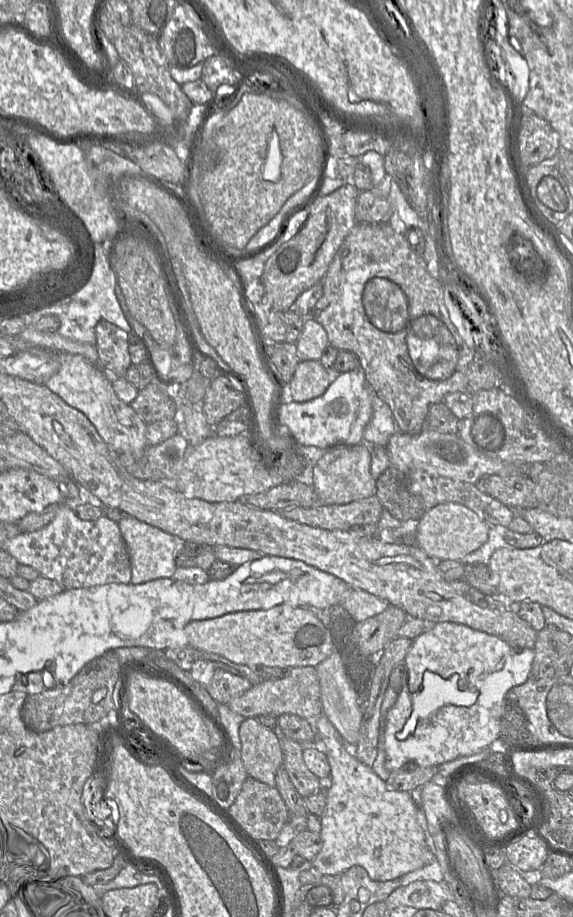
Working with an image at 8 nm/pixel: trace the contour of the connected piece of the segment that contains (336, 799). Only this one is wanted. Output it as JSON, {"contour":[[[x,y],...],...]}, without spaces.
{"contour":[[[324,715],[313,720],[320,747],[331,767],[332,787],[327,793],[326,808],[321,816],[322,849],[312,861],[322,875],[342,875],[352,866],[362,866],[375,881],[389,881],[420,869],[435,860],[429,848],[427,820],[424,811],[416,804],[410,792],[392,791],[372,768],[355,757],[355,745],[344,740],[331,721]]]}

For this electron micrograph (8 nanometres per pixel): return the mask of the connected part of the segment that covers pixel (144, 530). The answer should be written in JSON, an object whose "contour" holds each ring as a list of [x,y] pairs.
{"contour":[[[126,516],[118,522],[121,536],[127,547],[132,584],[142,584],[158,578],[171,578],[176,571],[176,553],[179,538],[162,529]]]}

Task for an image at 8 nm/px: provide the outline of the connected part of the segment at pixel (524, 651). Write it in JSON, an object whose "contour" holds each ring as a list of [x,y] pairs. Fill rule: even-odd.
{"contour":[[[439,622],[432,628],[427,628],[421,635],[414,639],[404,663],[408,669],[408,683],[403,685],[394,706],[390,709],[386,719],[385,742],[386,752],[385,767],[389,772],[406,770],[409,765],[419,767],[440,766],[462,756],[470,756],[488,748],[500,737],[501,719],[505,710],[505,695],[513,687],[524,684],[531,676],[532,663],[535,657],[533,648],[514,648],[504,640],[486,632],[472,629],[466,625],[454,622]]]}

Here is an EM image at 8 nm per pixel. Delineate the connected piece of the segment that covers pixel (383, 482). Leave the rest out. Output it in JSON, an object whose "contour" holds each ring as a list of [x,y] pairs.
{"contour":[[[389,466],[376,480],[375,496],[384,509],[401,522],[419,521],[426,512],[421,499],[411,492],[404,473]]]}

